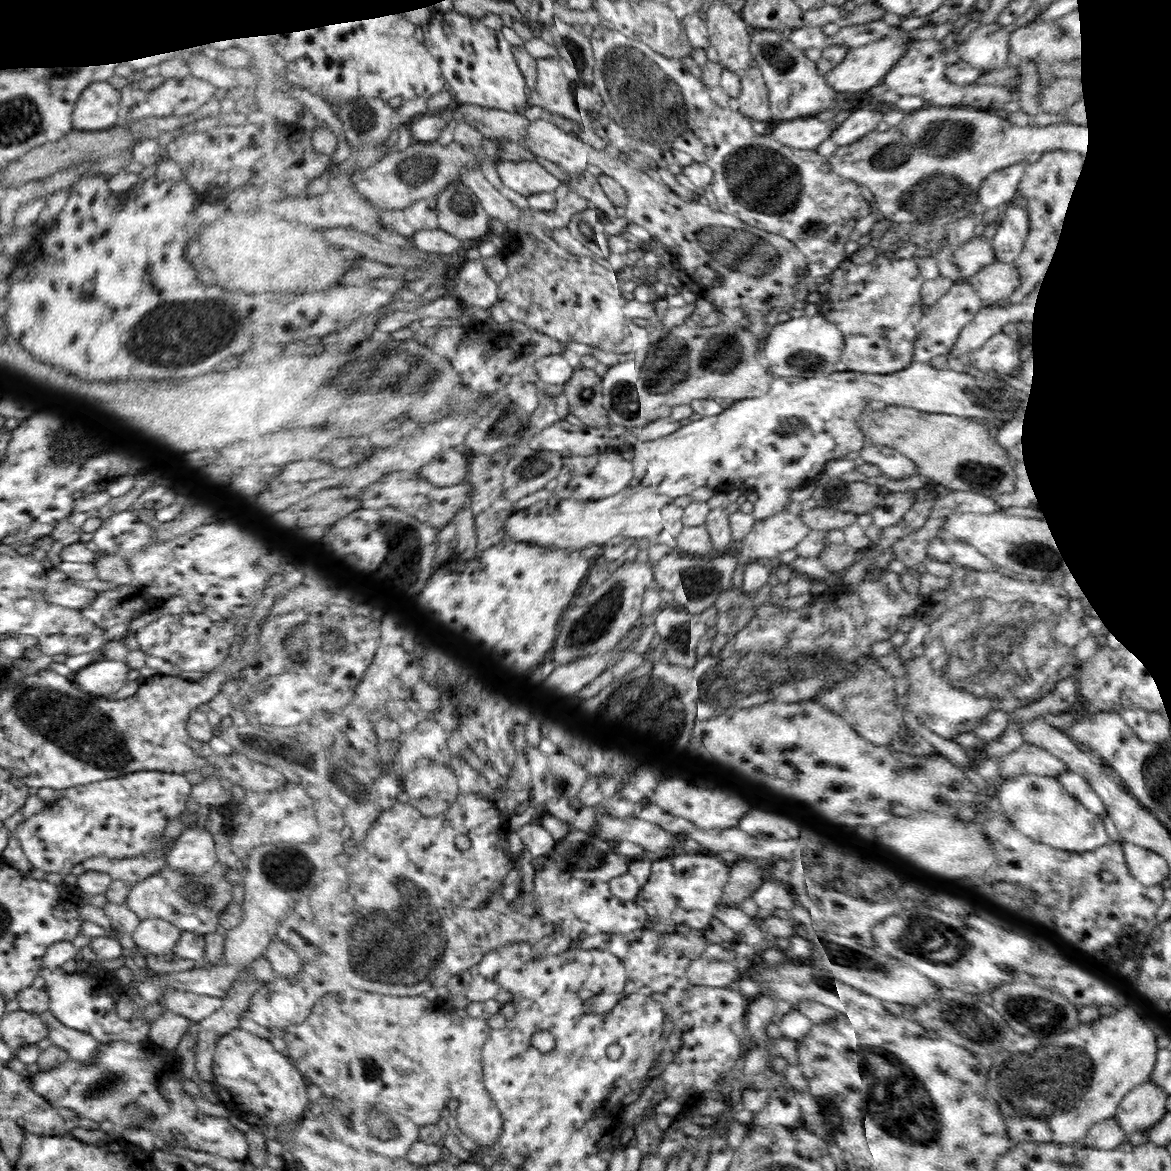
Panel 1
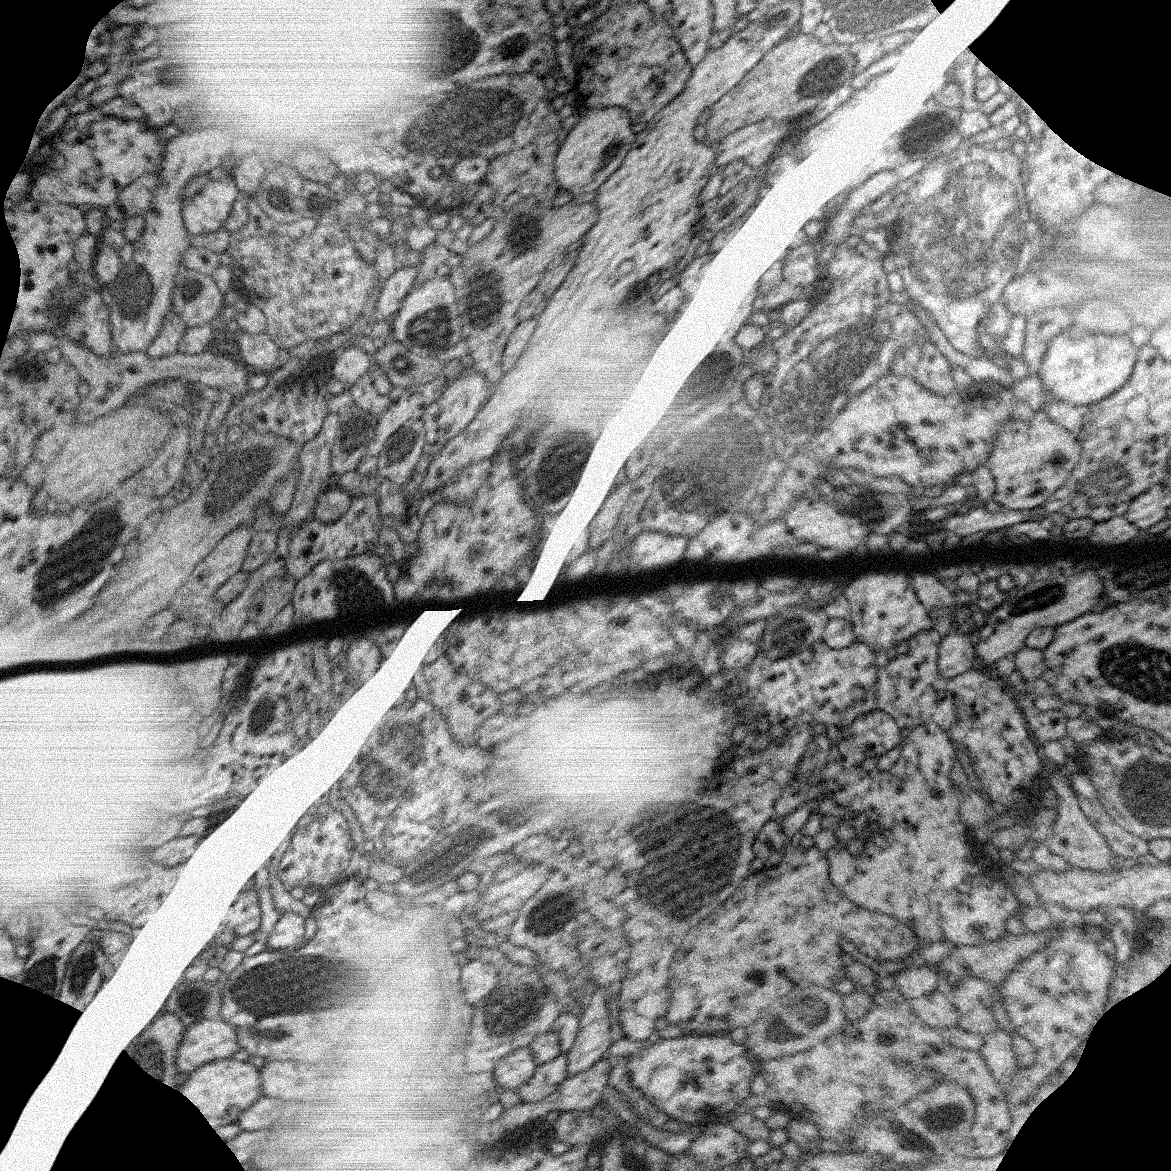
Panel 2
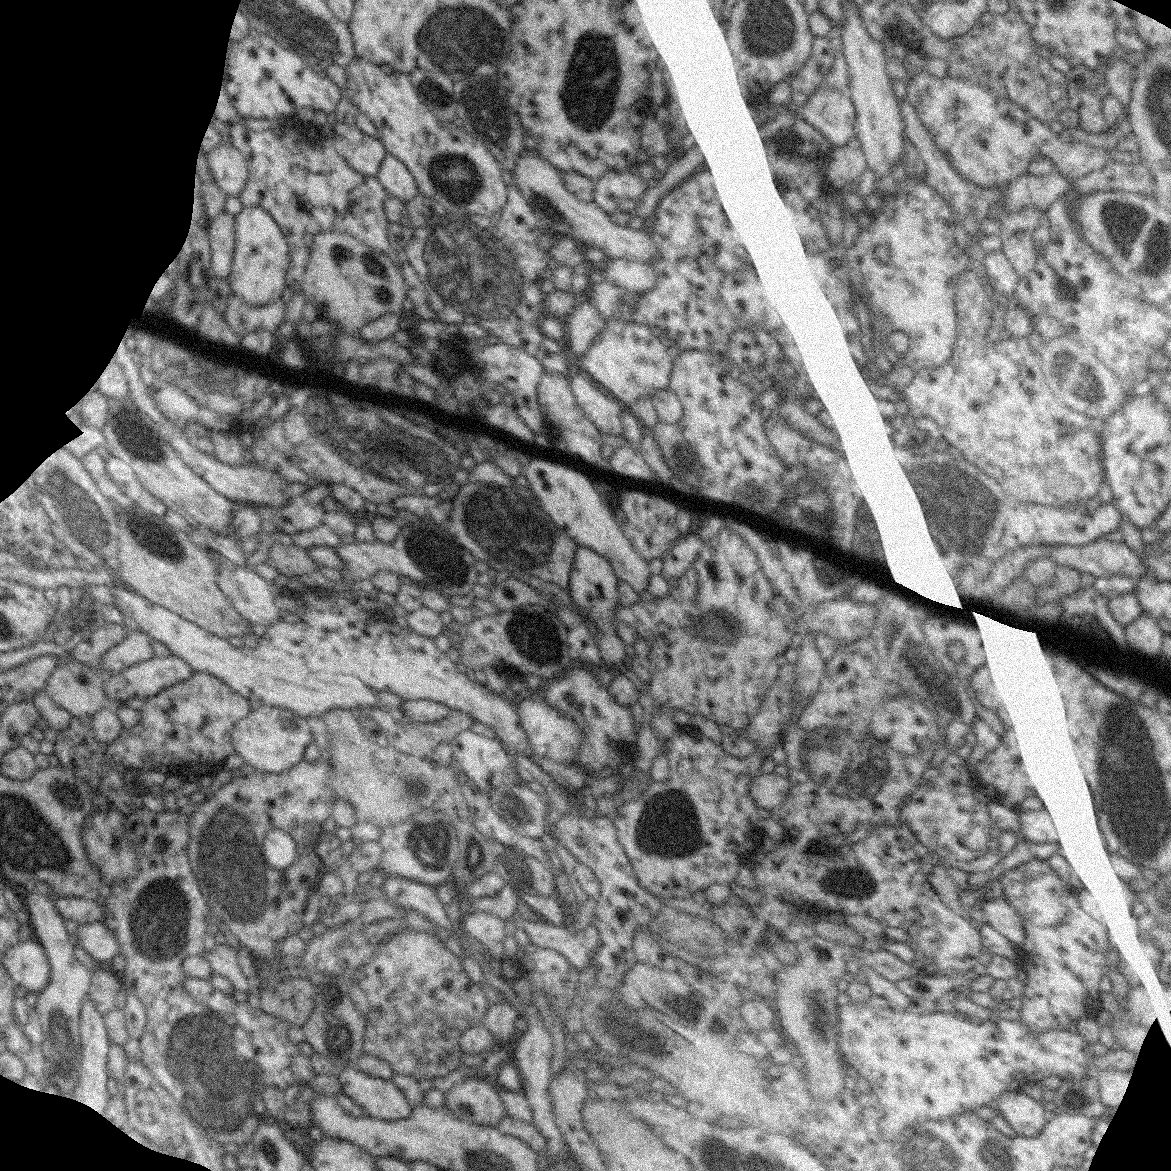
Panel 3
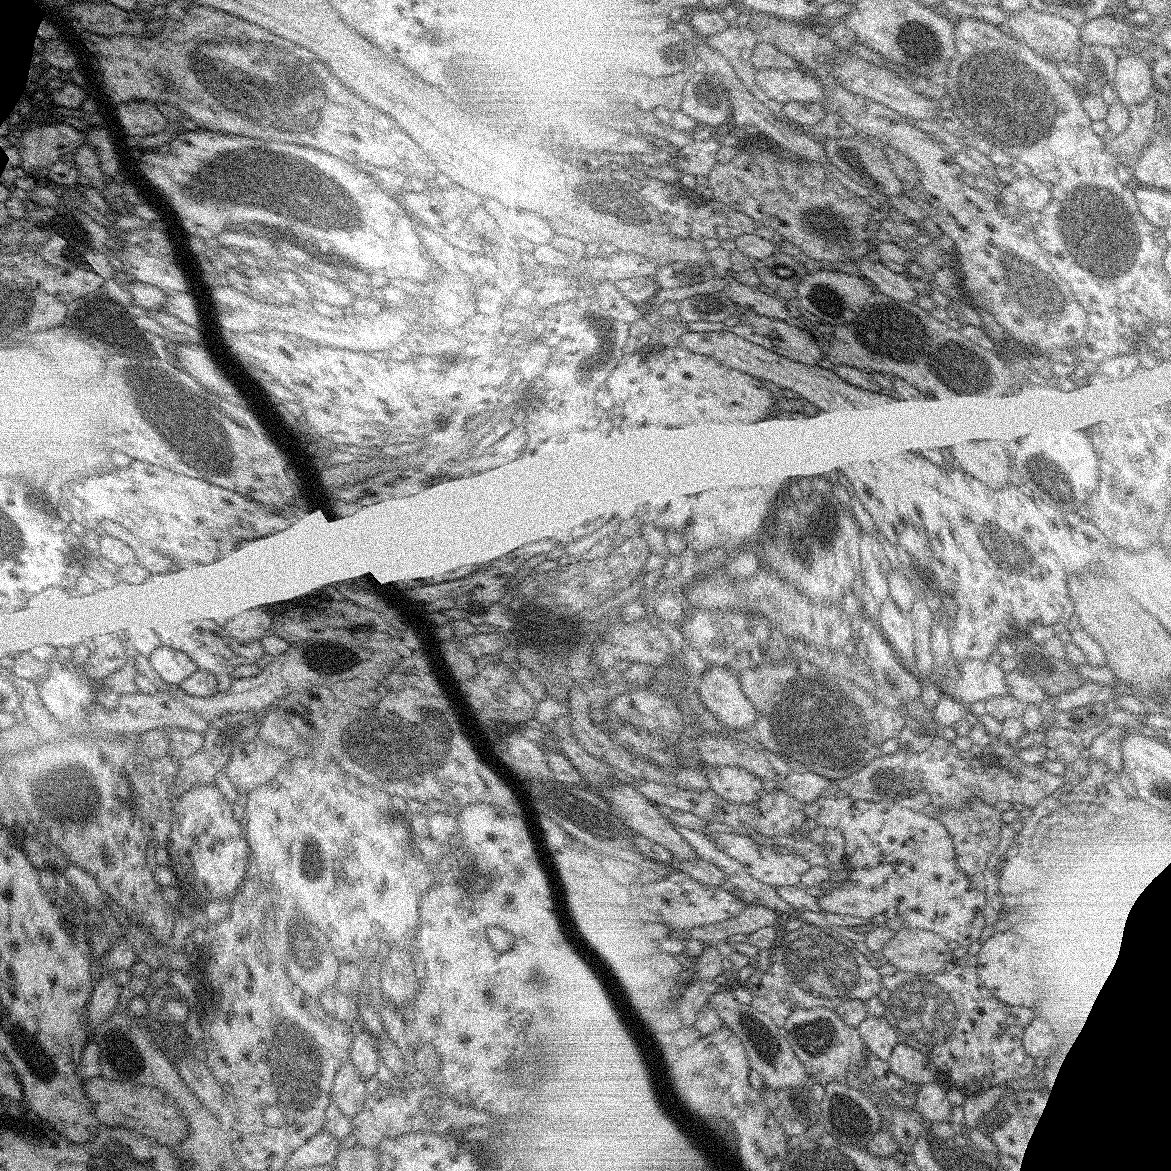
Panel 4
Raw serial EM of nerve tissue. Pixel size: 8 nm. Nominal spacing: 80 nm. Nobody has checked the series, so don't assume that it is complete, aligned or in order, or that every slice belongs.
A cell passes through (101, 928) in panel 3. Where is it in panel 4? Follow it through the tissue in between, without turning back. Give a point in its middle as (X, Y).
(1164, 209)

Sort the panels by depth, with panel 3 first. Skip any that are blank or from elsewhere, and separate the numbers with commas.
3, 2, 1, 4

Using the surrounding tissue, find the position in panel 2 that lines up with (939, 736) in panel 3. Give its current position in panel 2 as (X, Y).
(392, 859)

